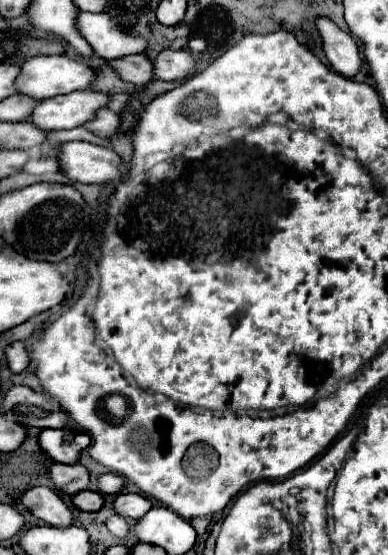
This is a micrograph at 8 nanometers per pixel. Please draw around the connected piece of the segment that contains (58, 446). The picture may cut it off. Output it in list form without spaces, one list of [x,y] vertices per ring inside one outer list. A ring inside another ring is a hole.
[[[44,429],[40,433],[40,447],[58,463],[76,463],[80,453],[90,445],[90,437],[70,429]]]

